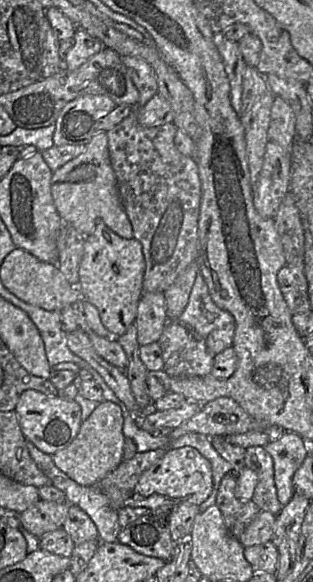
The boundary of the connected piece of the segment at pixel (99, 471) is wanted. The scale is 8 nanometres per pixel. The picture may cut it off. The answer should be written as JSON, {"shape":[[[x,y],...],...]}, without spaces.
{"shape":[[[102,400],[83,420],[75,439],[64,449],[54,453],[54,464],[70,479],[83,486],[95,486],[124,460],[126,437],[123,434],[124,414],[117,403]]]}

